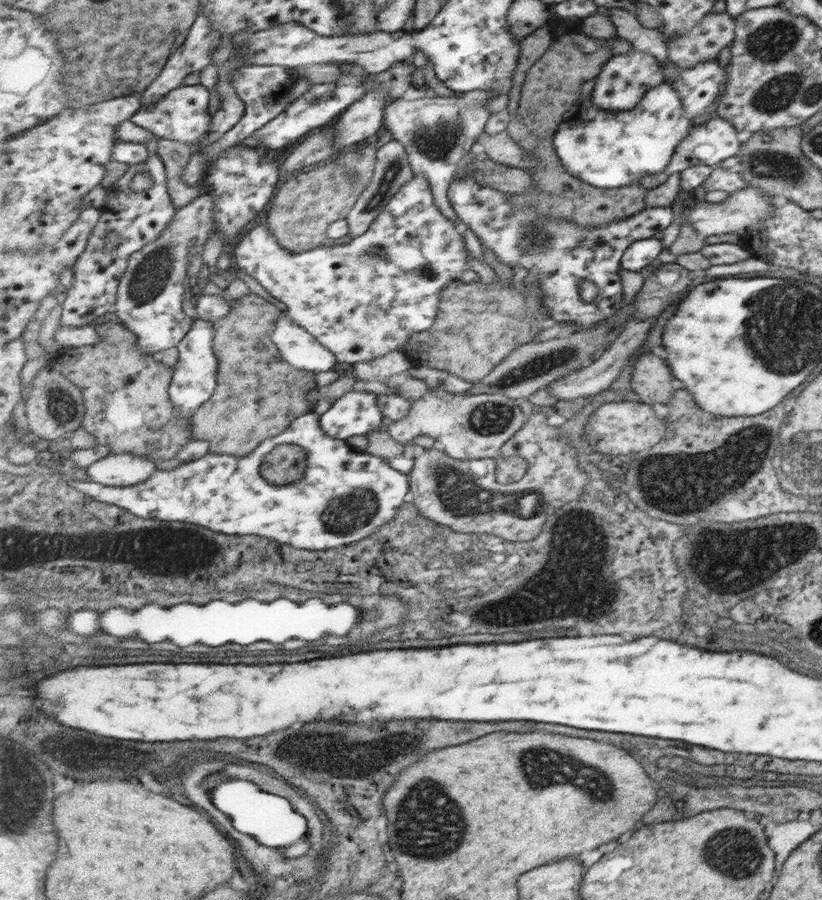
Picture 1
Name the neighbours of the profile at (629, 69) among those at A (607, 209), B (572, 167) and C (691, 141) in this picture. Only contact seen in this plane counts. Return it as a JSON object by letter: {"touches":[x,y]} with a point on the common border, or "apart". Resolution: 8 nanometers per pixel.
{"A":{"touches":[604,65]},"B":{"touches":[618,111]},"C":"apart"}

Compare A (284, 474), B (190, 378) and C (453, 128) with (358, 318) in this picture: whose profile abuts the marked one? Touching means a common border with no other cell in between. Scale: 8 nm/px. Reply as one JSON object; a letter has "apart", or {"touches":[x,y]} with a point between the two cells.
{"A":"apart","B":"apart","C":{"touches":[436,202]}}

